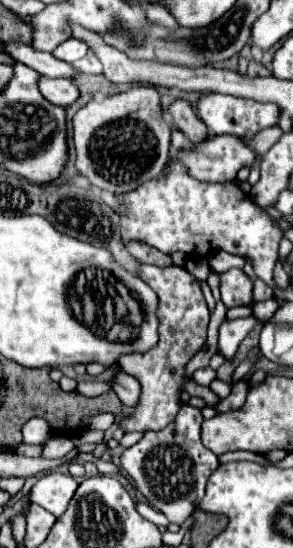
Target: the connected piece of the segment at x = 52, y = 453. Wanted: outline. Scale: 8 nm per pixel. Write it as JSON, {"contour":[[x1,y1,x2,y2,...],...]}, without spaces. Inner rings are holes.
{"contour":[[63,436,50,437,44,445,41,457,46,459,58,459,65,457,74,445,71,439]]}

